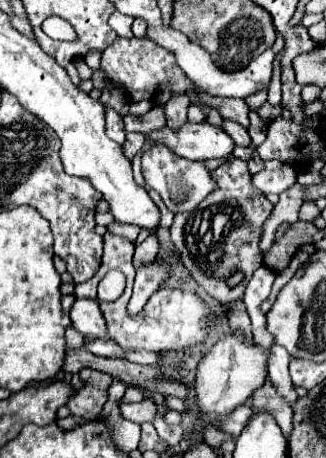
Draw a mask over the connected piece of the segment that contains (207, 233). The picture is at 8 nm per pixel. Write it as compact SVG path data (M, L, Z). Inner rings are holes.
M232 158L232 160L224 162L222 166L212 170L212 180L216 182L216 190L212 194L208 194L208 198L204 198L204 202L200 202L190 212L180 212L174 216L174 224L170 226L170 238L176 246L176 250L180 252L184 266L190 270L192 278L220 304L228 304L228 302L242 298L252 272L258 266L262 266L262 254L258 250L258 240L262 234L264 220L272 212L272 204L268 202L268 198L264 194L260 194L250 184L250 172L248 172L248 166L244 160ZM220 204L234 204L240 212L240 222L236 222L226 232L222 242L212 246L212 230L200 230L200 228L208 228L208 222L212 222L212 206L220 206ZM236 272L242 272L244 280L240 284L236 284L234 288L230 288L226 282Z

